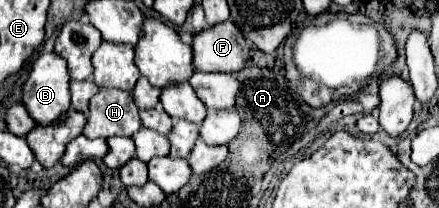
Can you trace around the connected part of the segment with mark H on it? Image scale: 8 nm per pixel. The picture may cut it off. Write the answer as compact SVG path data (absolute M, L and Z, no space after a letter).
M101 89L91 97L89 117L83 129L85 137L131 137L137 129L141 129L141 119L131 93L121 89Z

